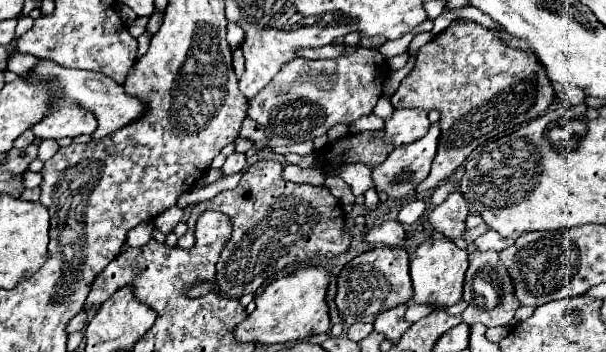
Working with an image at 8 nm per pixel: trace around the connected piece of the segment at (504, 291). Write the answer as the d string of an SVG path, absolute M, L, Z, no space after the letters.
M475 251L469 257L469 269L465 273L463 299L467 301L467 309L461 313L465 323L469 323L469 325L483 323L487 327L511 323L511 319L515 317L515 311L519 309L519 301L515 301L515 289L511 285L511 277L507 273L507 267L499 261L497 251L487 251L487 253Z

